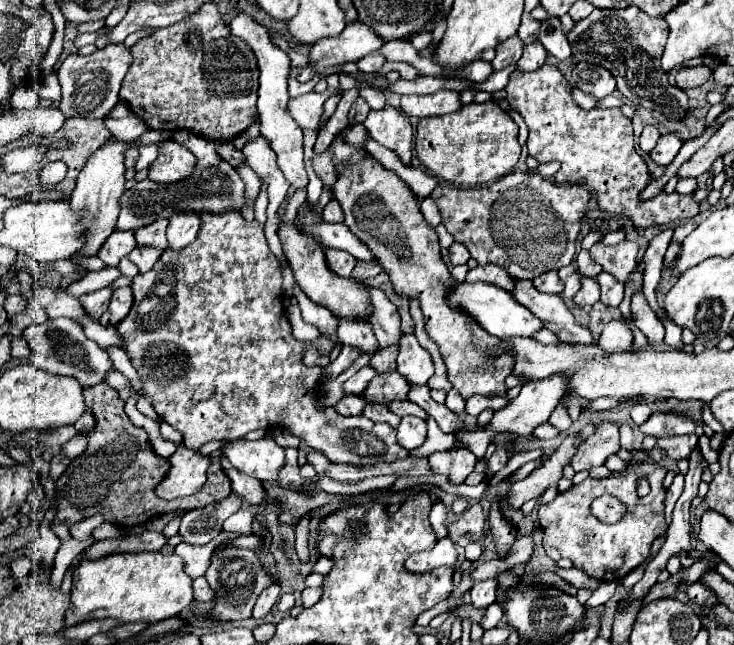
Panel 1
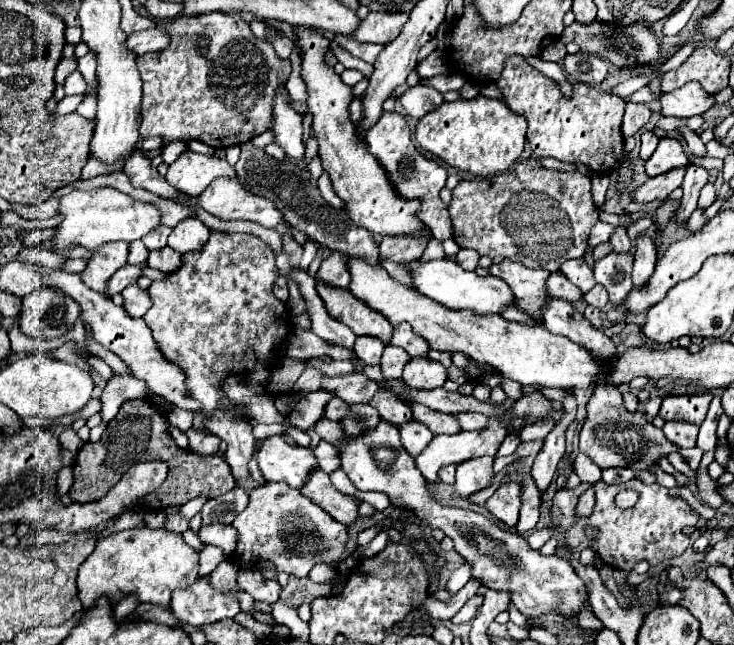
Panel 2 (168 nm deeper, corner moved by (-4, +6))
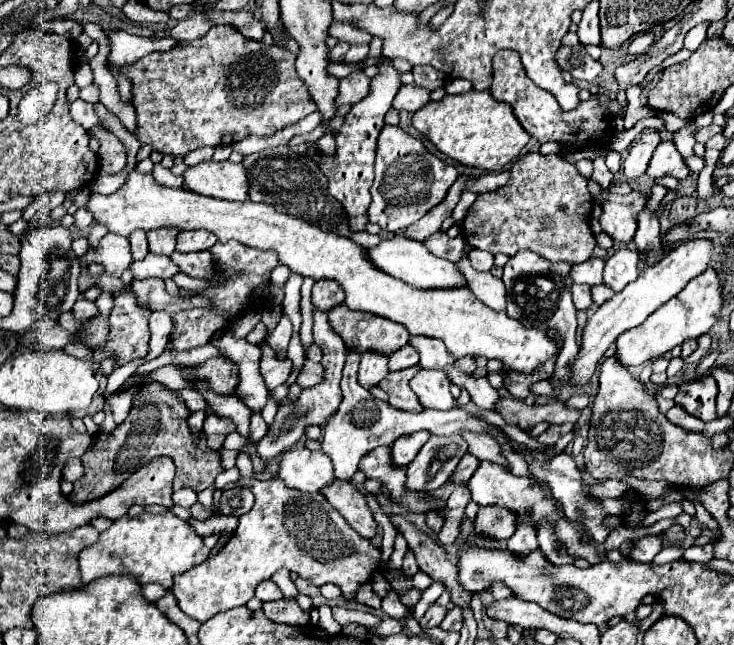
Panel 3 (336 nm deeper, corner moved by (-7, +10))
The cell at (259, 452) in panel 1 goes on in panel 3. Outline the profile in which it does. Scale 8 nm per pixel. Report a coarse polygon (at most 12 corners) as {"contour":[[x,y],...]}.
{"contour":[[302,446],[282,454],[288,488],[320,492],[336,480],[324,452]]}

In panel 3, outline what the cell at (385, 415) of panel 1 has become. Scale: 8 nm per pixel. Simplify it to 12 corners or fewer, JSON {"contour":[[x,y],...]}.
{"contour":[[420,364],[390,372],[380,388],[388,392],[390,406],[420,412],[418,396],[408,382]]}

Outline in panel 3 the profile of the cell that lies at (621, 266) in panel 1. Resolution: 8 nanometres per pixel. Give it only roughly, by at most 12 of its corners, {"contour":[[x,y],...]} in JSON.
{"contour":[[606,192],[600,226],[614,242],[628,244],[636,210],[646,194]]}

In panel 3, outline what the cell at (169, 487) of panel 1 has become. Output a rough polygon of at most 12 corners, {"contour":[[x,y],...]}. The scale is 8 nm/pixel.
{"contour":[[208,414],[204,434],[230,434],[236,424],[230,418]]}

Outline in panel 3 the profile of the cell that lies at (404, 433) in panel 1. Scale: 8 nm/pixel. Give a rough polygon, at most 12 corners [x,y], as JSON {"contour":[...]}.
{"contour":[[430,432],[398,438],[390,446],[392,466],[402,468],[416,458]]}

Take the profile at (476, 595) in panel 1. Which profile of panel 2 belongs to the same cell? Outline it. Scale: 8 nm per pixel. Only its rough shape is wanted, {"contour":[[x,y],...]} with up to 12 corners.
{"contour":[[475,594],[465,602],[465,606],[451,618],[453,624],[469,622],[483,596]]}

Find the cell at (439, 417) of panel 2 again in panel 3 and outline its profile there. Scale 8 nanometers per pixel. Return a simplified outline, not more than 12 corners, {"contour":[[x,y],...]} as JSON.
{"contour":[[464,434],[468,452],[510,470],[500,444],[488,434]]}

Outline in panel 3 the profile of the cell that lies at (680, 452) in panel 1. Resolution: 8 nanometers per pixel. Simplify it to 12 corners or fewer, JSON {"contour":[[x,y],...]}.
{"contour":[[672,406],[666,418],[686,430],[702,432],[704,422],[680,406]]}

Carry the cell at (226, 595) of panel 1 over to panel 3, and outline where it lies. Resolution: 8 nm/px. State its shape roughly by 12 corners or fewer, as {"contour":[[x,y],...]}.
{"contour":[[288,600],[264,604],[276,624],[308,624],[310,616]]}

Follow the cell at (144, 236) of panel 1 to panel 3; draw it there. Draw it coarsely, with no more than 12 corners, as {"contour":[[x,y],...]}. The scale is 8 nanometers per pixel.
{"contour":[[160,228],[148,232],[150,252],[170,256],[180,230]]}

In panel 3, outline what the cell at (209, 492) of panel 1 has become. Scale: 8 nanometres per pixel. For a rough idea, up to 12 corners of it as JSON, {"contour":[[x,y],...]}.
{"contour":[[144,380],[124,424],[100,432],[68,494],[84,504],[156,456],[174,490],[202,492],[222,472],[200,450],[186,402]]}

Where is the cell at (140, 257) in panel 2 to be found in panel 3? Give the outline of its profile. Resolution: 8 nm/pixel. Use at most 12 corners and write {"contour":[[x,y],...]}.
{"contour":[[136,230],[128,236],[132,258],[148,254],[146,232]]}

